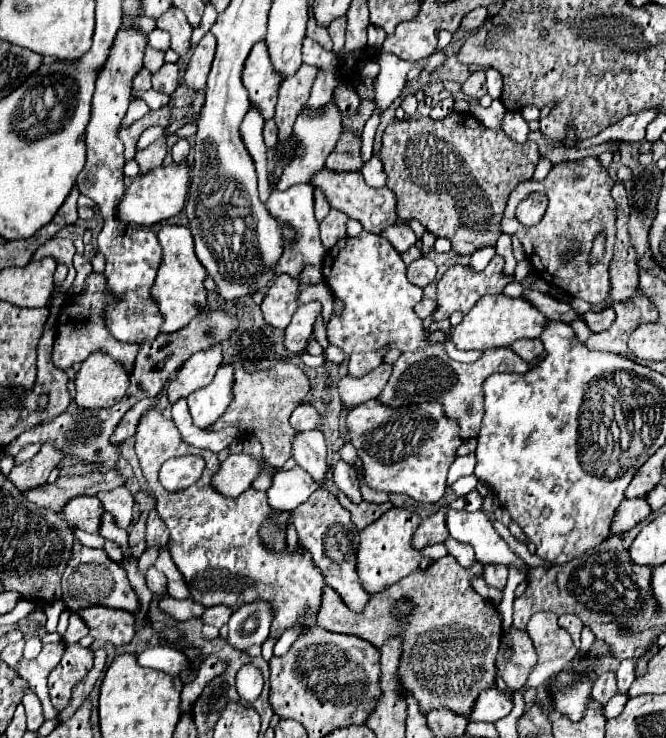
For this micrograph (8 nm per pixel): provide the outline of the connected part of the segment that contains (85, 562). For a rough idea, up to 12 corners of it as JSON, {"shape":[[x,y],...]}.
{"shape":[[74,543],[62,575],[68,609],[92,605],[136,615],[126,571],[104,549]]}

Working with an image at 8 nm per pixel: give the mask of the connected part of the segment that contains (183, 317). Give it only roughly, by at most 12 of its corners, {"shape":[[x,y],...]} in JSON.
{"shape":[[188,227],[158,231],[164,253],[152,299],[160,331],[206,309],[206,269]]}

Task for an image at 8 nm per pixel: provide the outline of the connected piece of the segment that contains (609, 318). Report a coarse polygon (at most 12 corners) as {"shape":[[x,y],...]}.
{"shape":[[612,309],[582,315],[592,333],[608,329],[614,323]]}

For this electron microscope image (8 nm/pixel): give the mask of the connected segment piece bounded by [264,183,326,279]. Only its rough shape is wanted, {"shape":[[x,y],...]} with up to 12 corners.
{"shape":[[274,185],[264,205],[294,241],[274,263],[276,275],[298,279],[322,265],[326,249],[314,217],[314,187]]}

